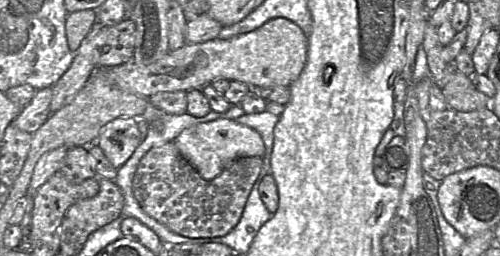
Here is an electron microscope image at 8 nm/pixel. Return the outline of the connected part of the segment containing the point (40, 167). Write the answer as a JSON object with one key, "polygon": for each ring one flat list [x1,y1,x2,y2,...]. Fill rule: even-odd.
{"polygon":[[62,146,44,153,35,165,33,176,29,184,27,194,28,206,23,217,22,225,24,237,27,237,27,230,30,229,31,213,33,202,38,189,56,172,60,171,69,147]]}

